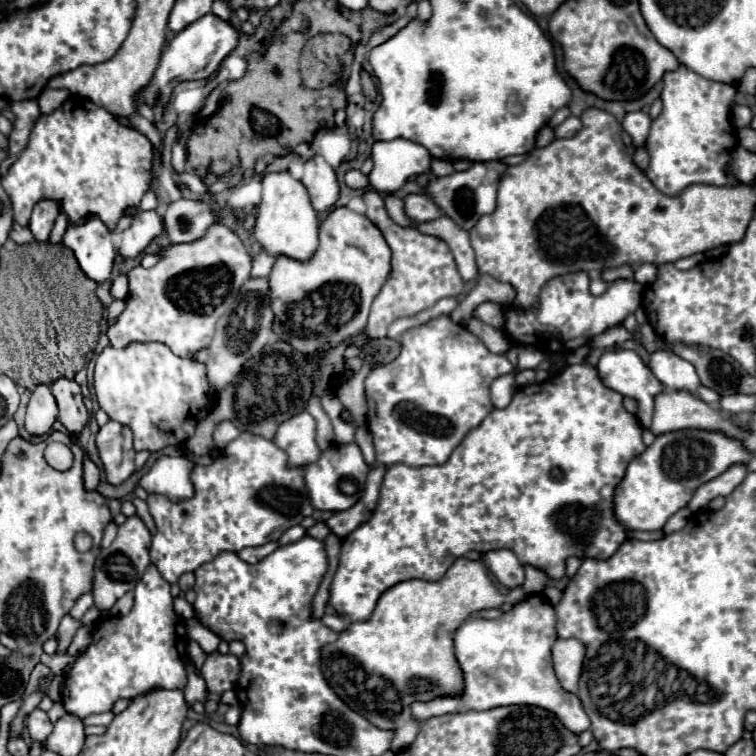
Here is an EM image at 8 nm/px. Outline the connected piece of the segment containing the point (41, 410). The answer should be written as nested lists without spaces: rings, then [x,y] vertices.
[[[39,385],[29,399],[25,427],[31,435],[45,435],[57,419],[57,403],[49,385]]]

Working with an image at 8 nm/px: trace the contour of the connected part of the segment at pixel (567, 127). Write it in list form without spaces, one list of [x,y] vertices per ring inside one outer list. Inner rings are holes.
[[[571,115],[571,117],[567,117],[559,127],[555,127],[555,137],[573,137],[579,129],[581,129],[579,117]]]

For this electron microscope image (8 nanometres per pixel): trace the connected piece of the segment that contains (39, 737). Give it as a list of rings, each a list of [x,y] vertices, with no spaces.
[[[35,709],[27,717],[27,731],[29,731],[31,741],[45,741],[51,735],[51,731],[53,731],[53,723],[49,721],[45,711]]]

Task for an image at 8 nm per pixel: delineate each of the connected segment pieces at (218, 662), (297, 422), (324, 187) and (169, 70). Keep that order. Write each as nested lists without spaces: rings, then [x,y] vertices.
[[[217,651],[209,653],[201,667],[201,677],[207,681],[209,699],[205,709],[217,709],[219,697],[225,689],[235,687],[235,677],[239,677],[239,657],[221,655]]]
[[[307,411],[283,421],[273,441],[287,451],[289,465],[295,467],[311,465],[321,455],[321,449],[315,443],[315,419]]]
[[[315,155],[305,161],[305,173],[301,181],[311,195],[315,211],[327,211],[339,199],[339,183],[335,171],[321,155]]]
[[[207,13],[201,19],[187,25],[183,31],[179,31],[175,35],[175,39],[165,47],[165,53],[161,55],[159,67],[157,67],[157,71],[151,79],[157,85],[157,95],[155,97],[159,97],[159,101],[165,105],[177,83],[189,81],[189,79],[211,77],[217,71],[219,63],[237,47],[237,41],[239,41],[237,29],[229,21],[225,21],[225,19],[221,19],[213,13]]]

